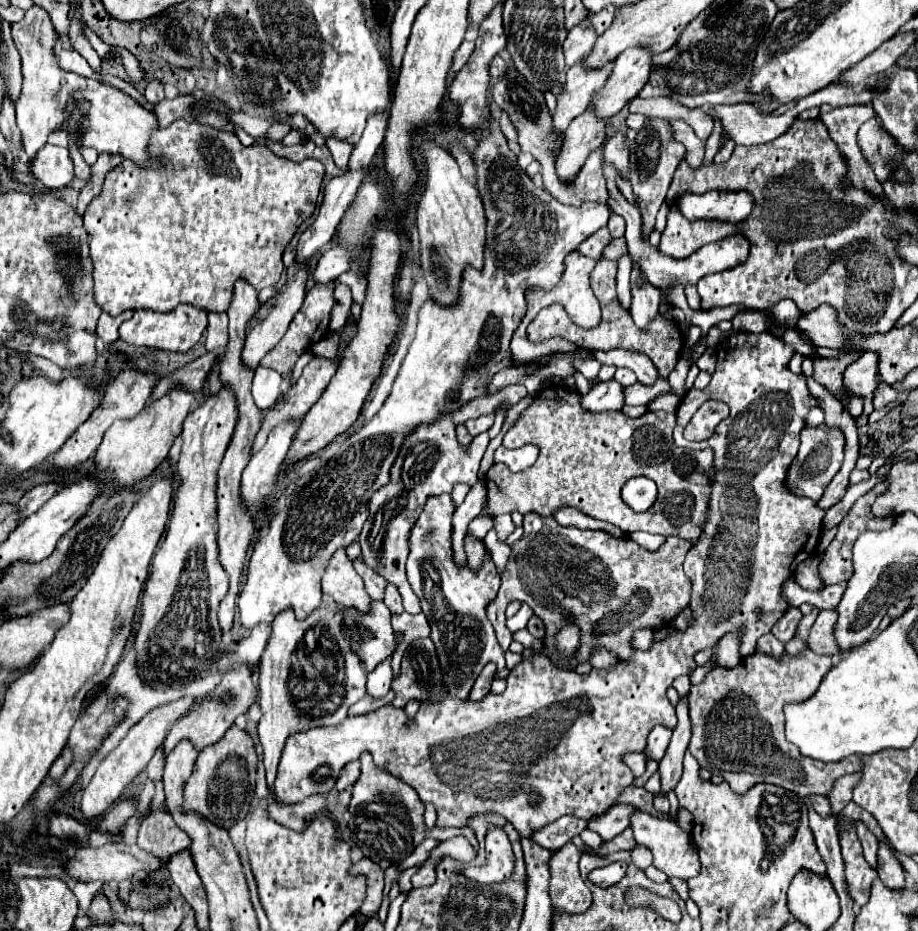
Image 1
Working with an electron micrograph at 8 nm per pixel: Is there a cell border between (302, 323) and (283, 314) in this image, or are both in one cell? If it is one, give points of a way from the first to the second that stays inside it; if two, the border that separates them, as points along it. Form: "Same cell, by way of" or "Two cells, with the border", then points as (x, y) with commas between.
Two cells, with the border (259, 366), (260, 361), (280, 342), (284, 333), (288, 330), (292, 319), (302, 308), (305, 294), (307, 293)

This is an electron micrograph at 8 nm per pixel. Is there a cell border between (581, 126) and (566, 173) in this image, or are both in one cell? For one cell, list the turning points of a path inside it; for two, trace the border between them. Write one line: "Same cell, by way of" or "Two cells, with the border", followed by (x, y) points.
Same cell, by way of (573, 150)

